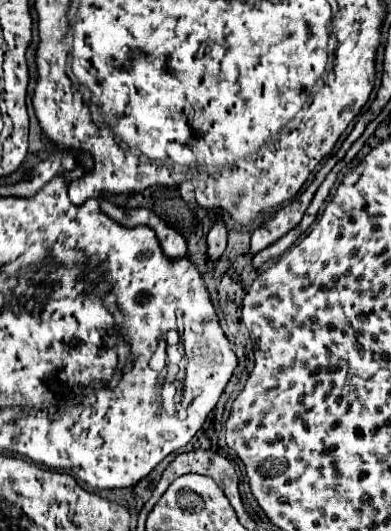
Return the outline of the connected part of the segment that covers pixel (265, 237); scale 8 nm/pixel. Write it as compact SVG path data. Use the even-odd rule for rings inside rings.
M314 181L314 183L300 195L300 199L298 199L300 205L298 205L296 209L280 209L280 211L274 215L274 219L270 219L264 227L260 227L260 229L256 229L256 231L252 233L250 255L256 255L256 253L260 253L262 249L266 249L268 245L276 243L280 237L284 237L290 229L294 229L294 227L300 223L300 219L304 217L304 213L306 213L306 209L308 209L308 205L310 205L310 201L312 201L312 197L314 197L318 185L320 185L320 183Z

